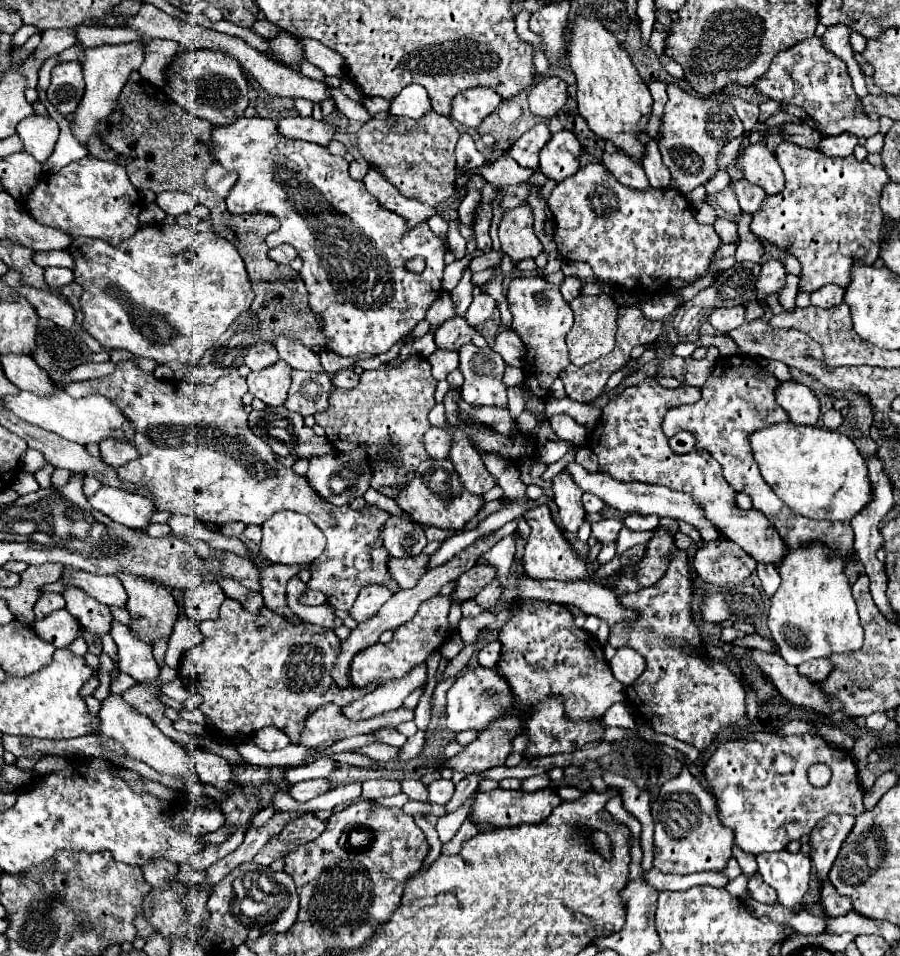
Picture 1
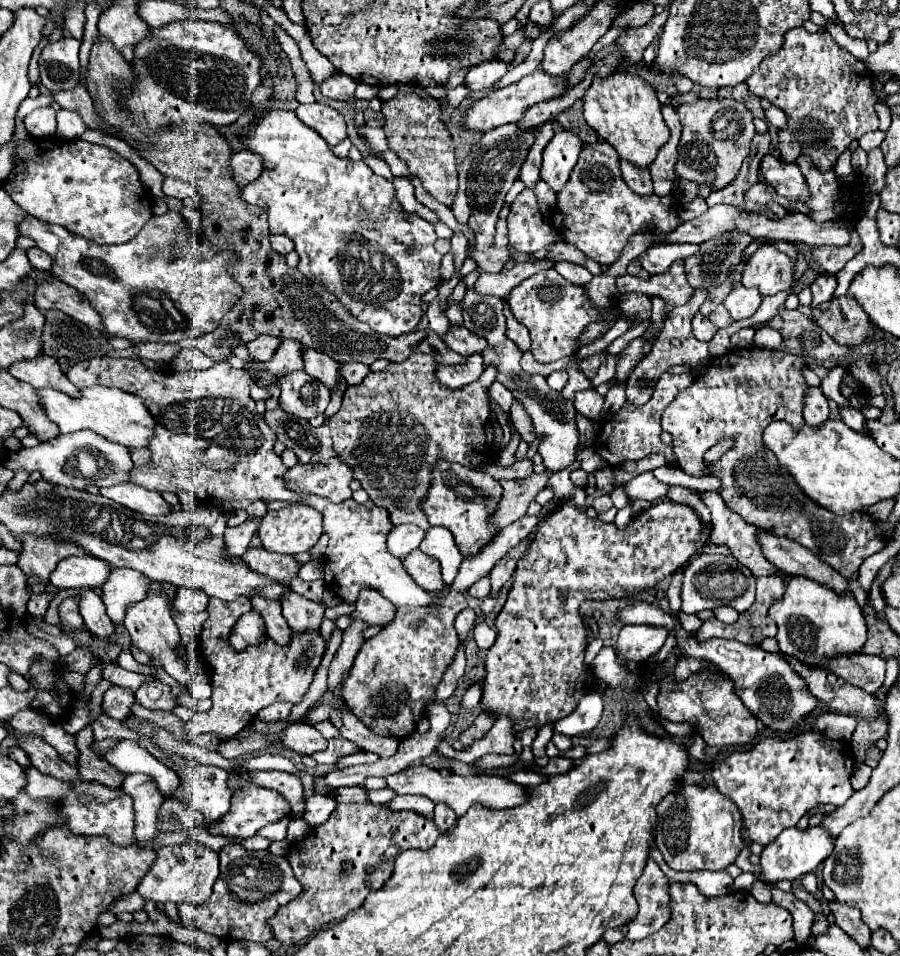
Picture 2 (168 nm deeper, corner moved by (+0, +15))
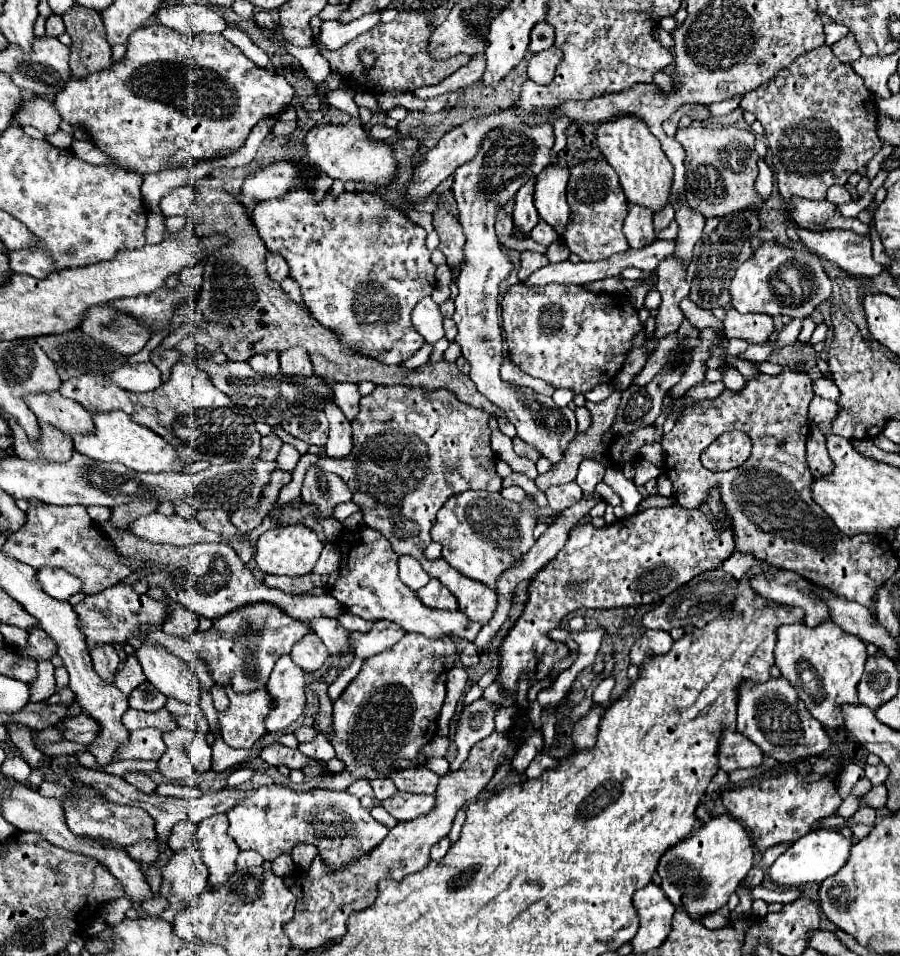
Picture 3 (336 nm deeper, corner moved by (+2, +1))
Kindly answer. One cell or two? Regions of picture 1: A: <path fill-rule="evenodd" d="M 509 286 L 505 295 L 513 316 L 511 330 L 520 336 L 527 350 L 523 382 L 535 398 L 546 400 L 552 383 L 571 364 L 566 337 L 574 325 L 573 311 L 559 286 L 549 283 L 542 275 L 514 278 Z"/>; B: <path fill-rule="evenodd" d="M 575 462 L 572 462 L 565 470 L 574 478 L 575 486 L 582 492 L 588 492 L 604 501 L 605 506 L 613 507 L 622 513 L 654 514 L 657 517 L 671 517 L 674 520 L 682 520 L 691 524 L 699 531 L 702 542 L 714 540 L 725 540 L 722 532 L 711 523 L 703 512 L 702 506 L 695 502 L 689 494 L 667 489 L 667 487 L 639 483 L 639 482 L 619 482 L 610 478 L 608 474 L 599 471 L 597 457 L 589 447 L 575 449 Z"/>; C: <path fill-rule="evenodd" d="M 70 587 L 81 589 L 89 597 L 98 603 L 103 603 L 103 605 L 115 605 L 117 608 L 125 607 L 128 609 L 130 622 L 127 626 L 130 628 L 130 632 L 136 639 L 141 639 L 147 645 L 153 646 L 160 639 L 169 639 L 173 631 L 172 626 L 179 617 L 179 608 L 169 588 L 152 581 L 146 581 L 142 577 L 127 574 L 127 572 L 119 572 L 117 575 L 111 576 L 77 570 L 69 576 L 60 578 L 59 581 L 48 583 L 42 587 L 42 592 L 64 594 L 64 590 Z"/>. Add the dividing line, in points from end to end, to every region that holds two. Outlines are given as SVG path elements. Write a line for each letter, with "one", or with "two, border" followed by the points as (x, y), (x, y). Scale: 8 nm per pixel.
A: one
B: two, border (575, 462), (590, 472), (598, 470)
C: two, border (114, 576), (119, 580), (127, 595), (125, 607)

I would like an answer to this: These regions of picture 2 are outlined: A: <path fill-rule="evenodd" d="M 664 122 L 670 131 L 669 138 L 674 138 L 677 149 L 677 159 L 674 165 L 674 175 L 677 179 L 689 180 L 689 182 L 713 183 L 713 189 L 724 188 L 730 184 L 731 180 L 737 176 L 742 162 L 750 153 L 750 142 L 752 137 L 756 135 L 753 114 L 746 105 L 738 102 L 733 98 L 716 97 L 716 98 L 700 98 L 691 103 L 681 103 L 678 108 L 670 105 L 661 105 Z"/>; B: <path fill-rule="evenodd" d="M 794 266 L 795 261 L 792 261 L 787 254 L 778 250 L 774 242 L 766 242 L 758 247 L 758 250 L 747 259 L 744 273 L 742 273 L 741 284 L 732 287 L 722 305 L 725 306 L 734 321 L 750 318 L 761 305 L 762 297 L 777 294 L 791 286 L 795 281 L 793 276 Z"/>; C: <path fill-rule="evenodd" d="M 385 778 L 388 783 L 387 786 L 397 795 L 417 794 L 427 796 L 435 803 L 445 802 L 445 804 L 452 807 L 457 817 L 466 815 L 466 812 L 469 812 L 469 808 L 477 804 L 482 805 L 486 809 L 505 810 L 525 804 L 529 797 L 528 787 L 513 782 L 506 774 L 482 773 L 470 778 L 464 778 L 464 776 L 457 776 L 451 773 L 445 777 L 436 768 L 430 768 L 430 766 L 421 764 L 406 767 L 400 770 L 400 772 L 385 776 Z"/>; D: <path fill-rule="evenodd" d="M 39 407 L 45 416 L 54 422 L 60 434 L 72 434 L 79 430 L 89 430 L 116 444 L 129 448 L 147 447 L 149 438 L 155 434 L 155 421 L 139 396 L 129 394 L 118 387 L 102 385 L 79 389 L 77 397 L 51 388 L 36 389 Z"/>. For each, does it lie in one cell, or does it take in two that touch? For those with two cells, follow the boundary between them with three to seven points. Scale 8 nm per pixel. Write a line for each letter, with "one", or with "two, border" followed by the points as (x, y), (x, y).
A: two, border (675, 109), (675, 114), (681, 128), (678, 135), (679, 143)
B: two, border (740, 284), (754, 287), (761, 297)
C: one
D: one

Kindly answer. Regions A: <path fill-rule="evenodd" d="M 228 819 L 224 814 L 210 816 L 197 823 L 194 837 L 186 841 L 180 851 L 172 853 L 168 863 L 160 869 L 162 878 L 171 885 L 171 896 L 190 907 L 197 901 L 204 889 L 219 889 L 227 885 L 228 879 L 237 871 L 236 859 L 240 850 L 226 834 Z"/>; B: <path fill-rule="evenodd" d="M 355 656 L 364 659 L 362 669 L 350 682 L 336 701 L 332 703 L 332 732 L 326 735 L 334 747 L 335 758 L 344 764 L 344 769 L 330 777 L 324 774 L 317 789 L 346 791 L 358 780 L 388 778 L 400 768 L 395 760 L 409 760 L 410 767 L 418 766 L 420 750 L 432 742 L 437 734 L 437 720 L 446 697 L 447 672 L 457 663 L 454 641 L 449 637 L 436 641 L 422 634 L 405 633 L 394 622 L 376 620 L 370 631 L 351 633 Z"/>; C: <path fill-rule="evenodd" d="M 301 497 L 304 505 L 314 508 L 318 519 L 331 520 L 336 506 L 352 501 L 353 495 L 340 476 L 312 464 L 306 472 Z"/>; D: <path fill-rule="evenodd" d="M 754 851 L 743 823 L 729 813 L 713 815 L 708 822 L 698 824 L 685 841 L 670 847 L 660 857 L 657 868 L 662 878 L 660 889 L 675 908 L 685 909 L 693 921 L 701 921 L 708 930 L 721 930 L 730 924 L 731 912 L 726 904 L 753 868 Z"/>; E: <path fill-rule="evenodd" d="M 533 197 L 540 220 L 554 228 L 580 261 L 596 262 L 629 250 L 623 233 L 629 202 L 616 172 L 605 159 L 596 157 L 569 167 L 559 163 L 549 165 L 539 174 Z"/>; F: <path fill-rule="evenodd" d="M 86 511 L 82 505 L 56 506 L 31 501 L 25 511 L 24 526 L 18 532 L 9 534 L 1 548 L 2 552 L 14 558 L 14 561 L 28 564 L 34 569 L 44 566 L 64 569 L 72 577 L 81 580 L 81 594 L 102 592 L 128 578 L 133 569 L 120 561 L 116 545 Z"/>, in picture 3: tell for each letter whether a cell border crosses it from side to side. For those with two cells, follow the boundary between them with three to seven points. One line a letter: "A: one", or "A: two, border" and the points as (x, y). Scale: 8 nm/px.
A: two, border (194, 836), (194, 843), (207, 870), (207, 882), (205, 884), (207, 888)
B: two, border (405, 633), (390, 648), (371, 655), (366, 661)
C: one
D: two, border (726, 906), (724, 905), (718, 910), (709, 913), (701, 921)
E: two, border (569, 167), (565, 195), (570, 208), (570, 220), (562, 239)
F: one

